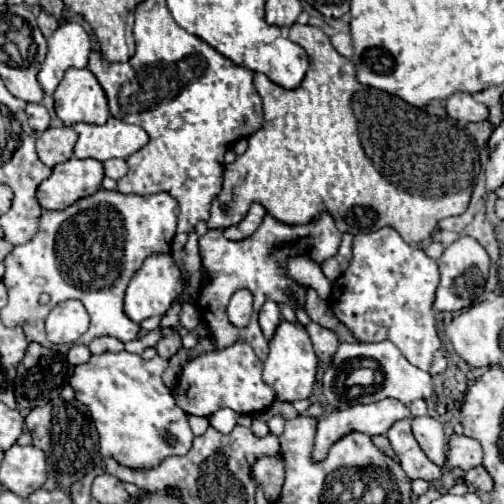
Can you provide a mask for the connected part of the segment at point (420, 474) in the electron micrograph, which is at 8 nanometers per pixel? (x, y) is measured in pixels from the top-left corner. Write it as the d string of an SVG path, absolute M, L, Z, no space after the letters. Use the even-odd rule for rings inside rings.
M401 419L393 423L393 427L387 431L387 437L399 459L399 465L411 479L423 479L433 483L443 477L443 469L429 461L427 455L417 445L411 433L411 419Z

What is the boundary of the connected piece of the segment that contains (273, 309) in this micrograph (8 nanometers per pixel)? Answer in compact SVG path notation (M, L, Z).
M265 301L261 311L259 311L259 327L265 335L265 339L271 339L277 325L281 321L281 313L279 313L279 307L275 301Z

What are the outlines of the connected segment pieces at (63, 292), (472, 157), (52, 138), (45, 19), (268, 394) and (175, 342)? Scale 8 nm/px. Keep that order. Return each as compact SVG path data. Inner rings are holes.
M99 189L63 211L45 211L39 217L37 235L29 243L17 245L3 261L3 283L9 291L9 303L1 309L3 325L21 327L27 341L53 349L55 345L45 339L45 317L59 301L79 299L91 317L91 325L77 343L89 345L93 339L105 335L123 343L133 341L139 335L139 325L123 313L127 283L145 257L171 251L175 225L177 201L169 193L123 195ZM43 293L51 295L47 305L39 303Z
M295 23L289 29L289 39L313 53L309 71L301 87L293 91L255 73L253 83L263 99L265 123L249 137L247 151L235 163L225 165L223 189L211 203L209 229L237 225L245 219L251 203L261 203L271 217L287 225L307 225L327 211L341 233L357 235L393 227L405 243L421 243L433 235L439 219L467 211L479 175L479 151L467 129L445 115L441 101L431 101L419 109L395 95L361 85L355 65L333 49L319 27Z
M49 127L37 137L37 155L47 167L55 167L73 157L77 133L71 127Z
M45 11L39 13L39 29L41 29L41 33L43 33L45 37L49 37L57 27L59 27L59 21L53 19L53 15L49 15L49 13L45 13Z
M235 341L229 347L189 359L179 373L173 397L177 407L181 407L187 415L209 417L223 407L241 415L255 415L263 413L275 401L275 391L263 381L263 361L255 355L251 343Z
M175 325L175 327L173 327L173 335L161 337L155 349L157 349L157 353L159 353L163 359L169 359L179 347L181 347L181 335L179 335L179 325Z

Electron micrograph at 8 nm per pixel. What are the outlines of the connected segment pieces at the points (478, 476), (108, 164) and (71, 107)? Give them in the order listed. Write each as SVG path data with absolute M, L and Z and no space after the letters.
M483 465L469 469L467 475L465 475L465 483L471 489L475 489L477 493L485 493L487 495L487 493L493 491L493 479L491 479L491 475L487 473L487 469Z
M109 159L103 165L105 165L105 175L111 177L111 179L115 179L115 181L127 175L127 163L125 163L125 159Z
M69 69L59 83L59 87L53 93L55 99L55 113L65 125L75 125L75 123L93 123L93 125L103 125L109 119L109 107L107 107L107 97L95 79L95 75L89 69Z

